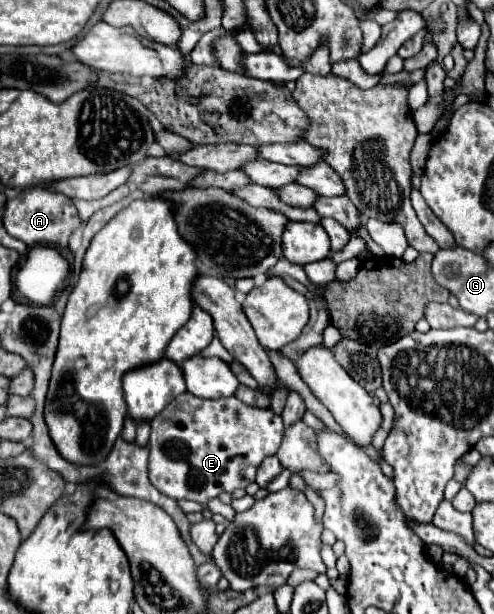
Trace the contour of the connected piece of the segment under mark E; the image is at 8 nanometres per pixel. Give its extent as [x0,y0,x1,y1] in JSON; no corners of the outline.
[149,392,283,504]

